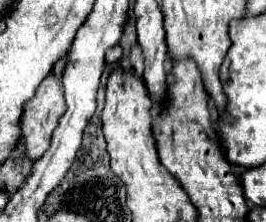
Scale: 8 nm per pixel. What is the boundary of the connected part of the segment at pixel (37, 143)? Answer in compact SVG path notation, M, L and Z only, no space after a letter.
M49 75L23 107L21 141L27 159L37 161L43 157L59 115L63 115L63 91L59 91L59 77Z

